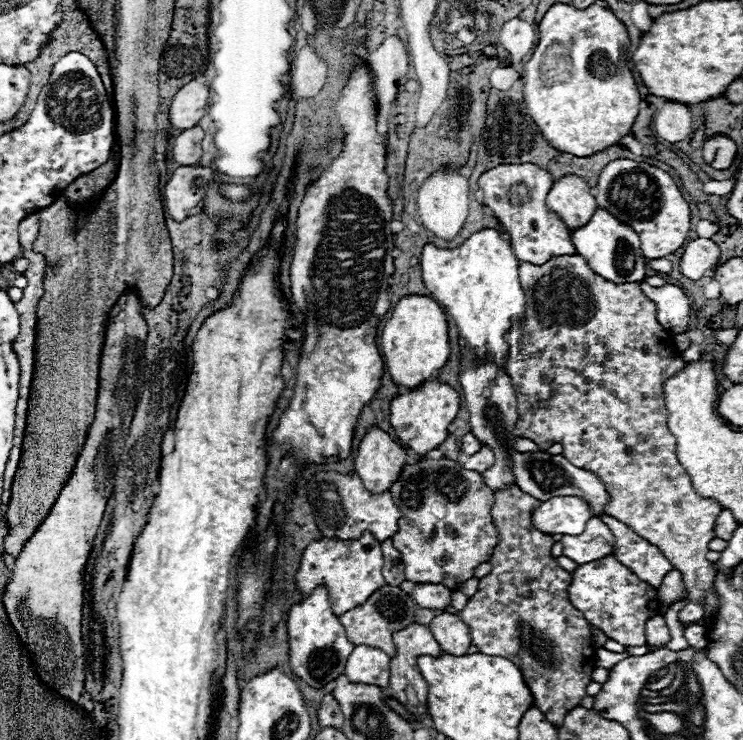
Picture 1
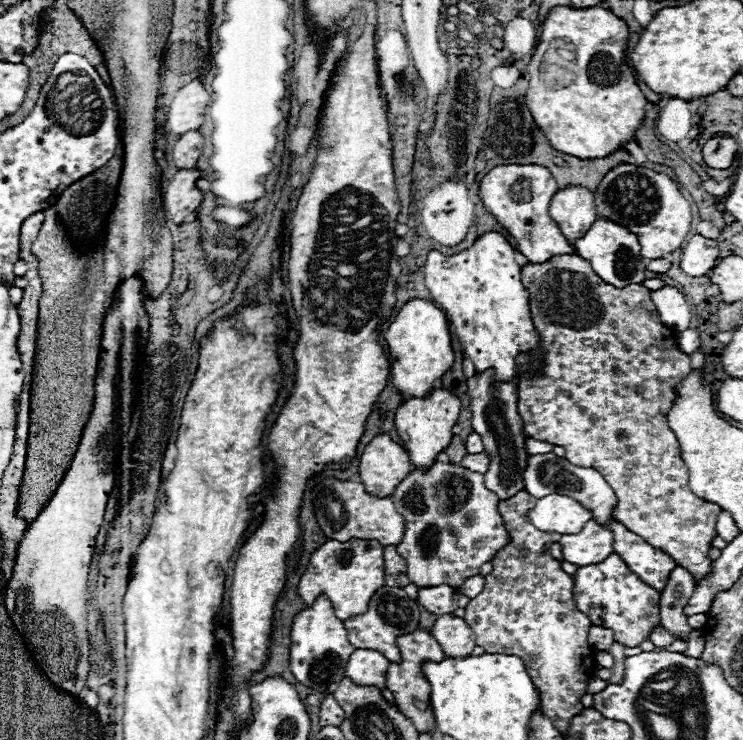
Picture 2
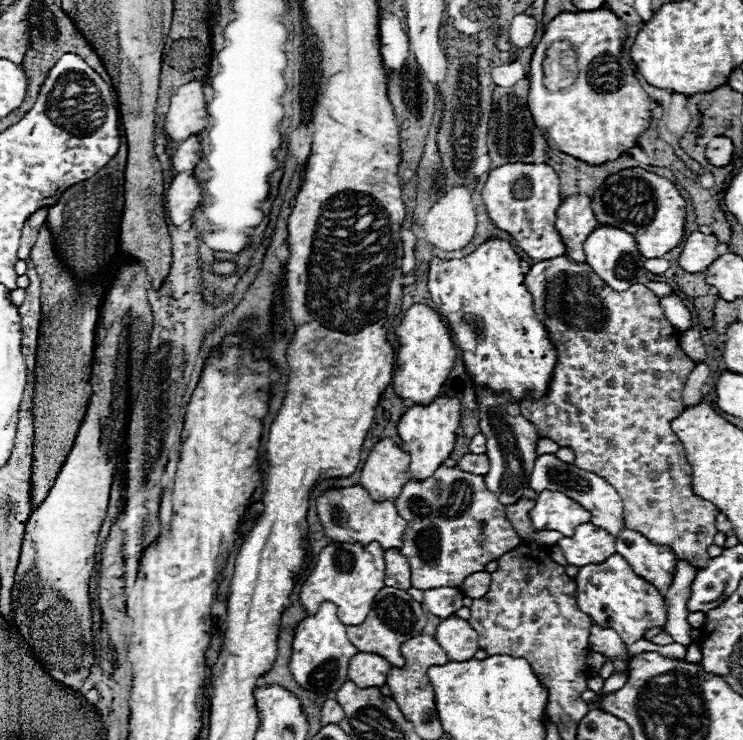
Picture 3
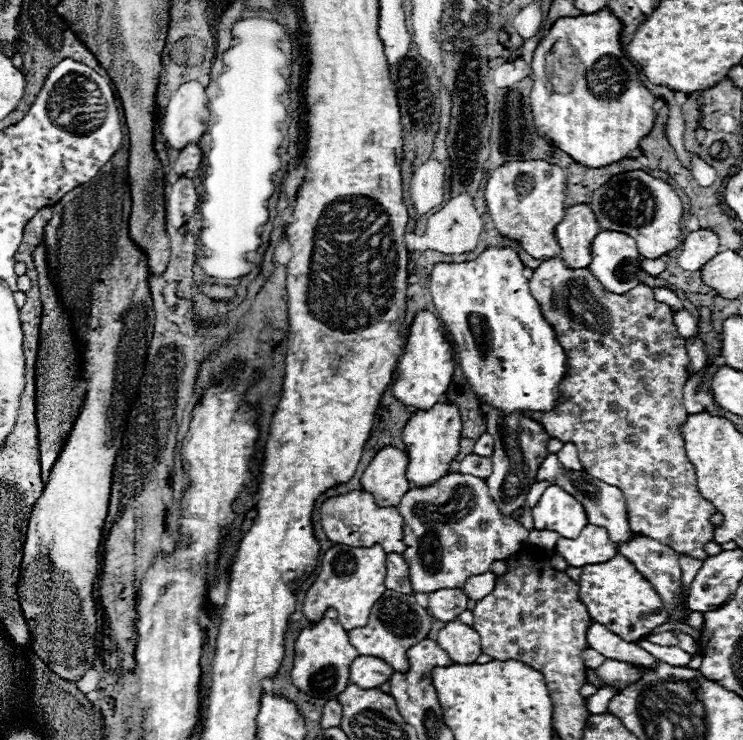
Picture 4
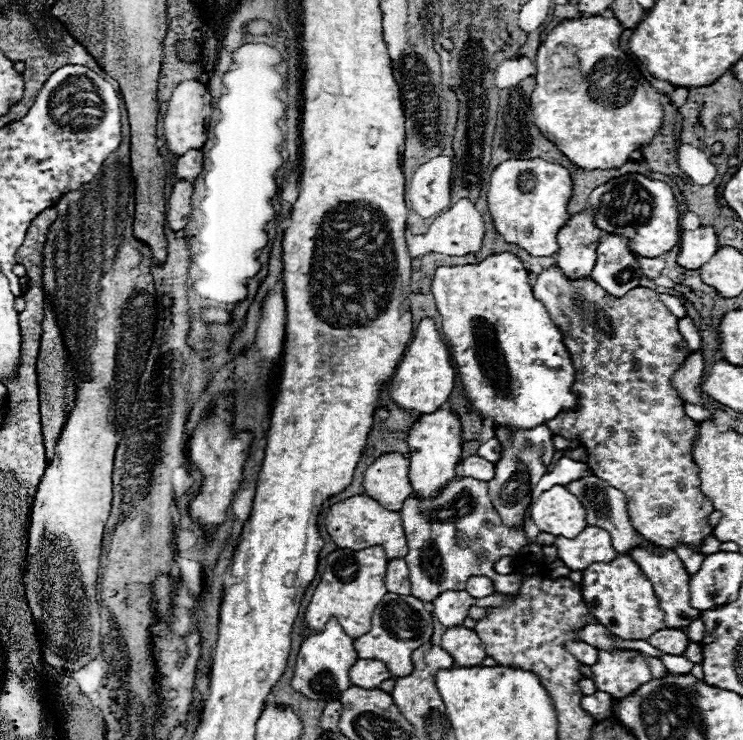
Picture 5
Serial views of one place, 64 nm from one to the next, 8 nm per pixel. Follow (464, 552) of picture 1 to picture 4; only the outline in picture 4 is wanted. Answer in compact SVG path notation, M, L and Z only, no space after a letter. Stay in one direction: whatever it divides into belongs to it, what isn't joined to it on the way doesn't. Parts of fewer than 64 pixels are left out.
M448 472L440 480L424 488L410 488L398 504L398 512L404 518L404 560L408 560L410 568L410 584L416 592L430 594L440 588L462 588L464 582L474 576L490 570L494 560L504 560L518 552L522 544L528 542L528 530L514 522L510 516L504 516L492 496L488 494L488 486L484 478L476 478L470 474Z

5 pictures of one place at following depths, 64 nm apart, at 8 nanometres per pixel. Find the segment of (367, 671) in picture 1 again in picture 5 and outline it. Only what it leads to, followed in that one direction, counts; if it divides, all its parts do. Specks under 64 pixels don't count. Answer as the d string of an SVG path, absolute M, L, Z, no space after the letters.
M372 658L356 660L348 674L350 674L350 682L360 688L378 688L384 680L392 678L388 666L380 660L372 660Z

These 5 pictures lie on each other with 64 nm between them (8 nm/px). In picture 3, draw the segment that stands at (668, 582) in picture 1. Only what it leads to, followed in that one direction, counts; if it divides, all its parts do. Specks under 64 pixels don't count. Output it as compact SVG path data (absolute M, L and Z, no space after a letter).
M678 562L674 580L664 596L664 606L666 606L666 624L664 630L674 638L674 642L680 642L684 646L690 646L692 634L690 634L690 624L686 622L688 610L686 602L692 592L692 582L696 578L696 568L692 568L688 562Z

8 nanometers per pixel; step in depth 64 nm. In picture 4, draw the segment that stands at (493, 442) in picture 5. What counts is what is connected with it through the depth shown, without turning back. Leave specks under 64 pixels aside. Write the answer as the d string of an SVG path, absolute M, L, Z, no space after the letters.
M482 434L478 440L476 440L476 444L474 444L474 454L478 454L478 456L492 456L492 436L488 436L488 434Z

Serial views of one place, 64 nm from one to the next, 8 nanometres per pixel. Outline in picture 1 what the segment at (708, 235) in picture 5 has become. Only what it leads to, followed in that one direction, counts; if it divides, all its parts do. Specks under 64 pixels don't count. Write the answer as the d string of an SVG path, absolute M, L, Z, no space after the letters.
M696 238L684 246L680 270L686 278L698 280L720 260L720 248L708 238Z

